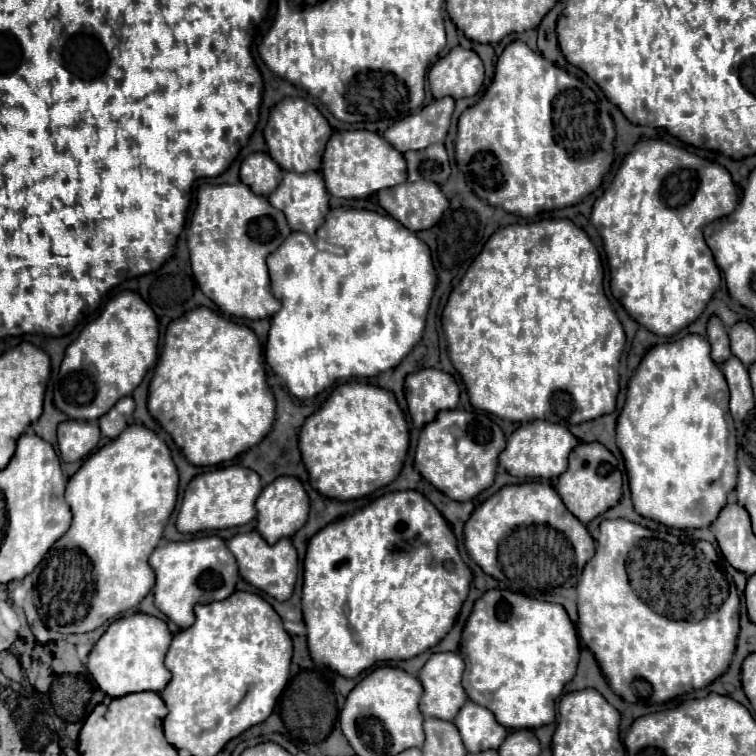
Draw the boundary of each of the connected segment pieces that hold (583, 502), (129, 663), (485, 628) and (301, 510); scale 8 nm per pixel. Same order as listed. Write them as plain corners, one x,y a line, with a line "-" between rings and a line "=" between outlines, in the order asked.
580,443
570,453
568,469
558,477
556,491
562,497
566,509
578,517
580,523
588,525
594,517
614,507
622,495
622,473
618,469
616,457
600,443
=
134,613
130,617
118,619
106,629
106,633
90,651
86,663
88,673
102,689
102,693
110,695
112,699
138,691
160,693
170,681
170,671
164,667
164,655
170,647
170,641
172,633
158,617
=
490,589
476,601
466,621
460,655
466,663
462,687
474,703
486,707
506,729
538,729
550,725
556,717
556,699
576,675
580,643
576,629
562,605
530,599
508,589
=
278,477
274,483
262,489
260,497
256,499
256,509
258,509
256,531
266,539
266,543
276,543
278,539
292,537
306,523
310,501
302,483
296,477

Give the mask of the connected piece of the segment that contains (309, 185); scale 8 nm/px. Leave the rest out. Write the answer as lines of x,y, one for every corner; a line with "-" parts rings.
308,171
308,173
284,173
282,183
278,189
268,197
274,207
278,207
286,219
292,231
306,231
308,235
314,235
314,231
324,223
324,217
330,209
328,205
328,191
324,187
324,179
318,171

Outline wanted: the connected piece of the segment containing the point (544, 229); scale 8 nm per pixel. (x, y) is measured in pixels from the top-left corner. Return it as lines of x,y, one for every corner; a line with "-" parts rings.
542,219
530,225
508,225
504,229
498,229
488,243
484,245
482,253
474,259
466,275
462,277
460,285
450,293
450,299
444,309
444,333
448,341
448,353
454,369
460,373
466,389
470,403
476,409
488,411
492,415
498,415
506,421
512,423
528,423
534,419
544,419
550,423
558,425
576,425
584,421
592,421
596,417
608,415
616,409
616,395
618,395
618,367
620,367
620,355
624,349
624,331
622,323
618,321
606,293
604,293
604,269
600,263
600,255
592,241
586,237
582,229
578,229
572,221
568,219

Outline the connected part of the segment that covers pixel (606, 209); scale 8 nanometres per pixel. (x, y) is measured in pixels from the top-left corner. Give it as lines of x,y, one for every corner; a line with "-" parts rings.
658,139
634,145
610,189
596,199
592,223
604,241
612,295
636,323
672,337
702,315
722,281
702,229
736,205
736,185
722,165

